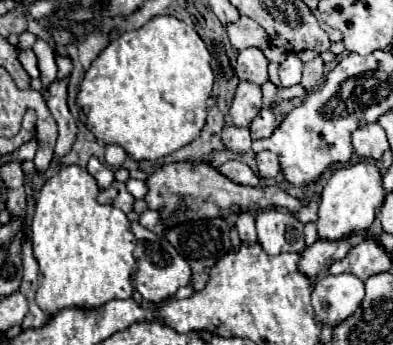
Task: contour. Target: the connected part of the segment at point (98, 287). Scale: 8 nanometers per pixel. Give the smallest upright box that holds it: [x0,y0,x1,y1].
[30,166,136,314]

